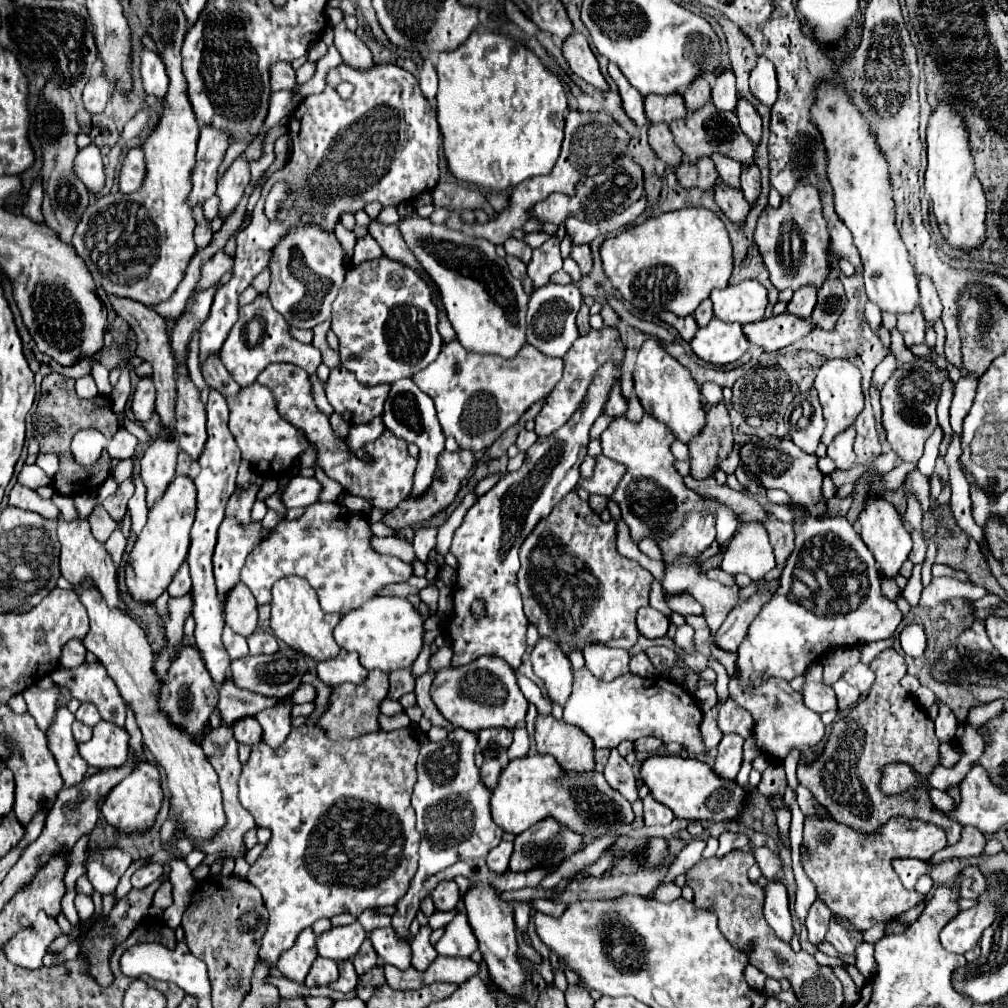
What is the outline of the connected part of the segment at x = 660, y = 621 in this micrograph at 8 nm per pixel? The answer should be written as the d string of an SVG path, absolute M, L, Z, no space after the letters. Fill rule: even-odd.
M644 606L644 608L638 610L636 624L638 624L638 632L640 632L642 636L654 640L654 638L666 636L670 622L668 622L668 618L666 618L662 612L654 610L652 606Z

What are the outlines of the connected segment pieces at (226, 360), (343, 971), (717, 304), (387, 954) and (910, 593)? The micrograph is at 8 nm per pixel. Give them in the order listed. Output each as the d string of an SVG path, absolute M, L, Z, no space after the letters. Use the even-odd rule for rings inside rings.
M262 294L256 296L256 300L252 304L240 306L240 318L232 326L230 336L226 338L226 344L222 346L220 360L226 366L226 370L232 374L232 378L242 386L254 384L258 372L262 372L262 368L266 368L272 362L296 364L296 366L304 368L308 372L308 376L312 376L316 372L318 364L322 362L320 352L312 344L304 344L290 334L290 324L284 320L284 316L280 312L276 312L272 308L270 298L262 296Z
M346 960L346 962L338 962L338 970L340 970L340 978L330 986L330 988L334 988L334 990L338 990L338 992L352 992L354 988L356 988L356 984L358 984L358 974L356 974L356 970L354 970L354 964L352 964L352 960Z
M746 280L736 286L726 286L724 290L714 290L710 300L718 320L738 324L760 320L768 306L766 288L756 280Z
M378 928L370 932L370 940L382 962L392 964L398 970L408 970L412 966L410 944L406 938L400 938L394 928Z
M923 563L914 565L912 576L908 579L906 588L902 591L902 595L911 607L916 607L919 603L923 584L921 580L921 568Z

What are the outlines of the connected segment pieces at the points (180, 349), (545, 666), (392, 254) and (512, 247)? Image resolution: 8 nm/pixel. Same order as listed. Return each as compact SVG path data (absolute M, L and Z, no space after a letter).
M212 284L210 288L194 292L188 298L188 304L186 304L184 312L180 314L180 318L176 320L176 324L170 332L170 344L172 344L172 352L178 360L178 366L186 366L190 340L192 340L194 332L200 330L204 326L204 322L208 320L216 288L218 288L218 284Z
M538 640L532 650L532 668L542 678L550 702L564 706L572 692L572 666L552 640Z
M372 220L372 224L368 226L368 232L370 232L370 236L380 244L380 248L382 248L382 252L384 252L386 258L396 260L396 262L400 262L400 264L406 264L406 266L412 268L420 278L426 276L426 270L422 268L422 264L416 260L416 256L414 256L414 254L410 252L410 248L406 246L398 224L386 226L386 224L380 224L378 220Z
M508 238L506 242L504 242L504 250L506 250L506 254L510 254L510 256L518 256L524 264L528 264L530 262L530 256L532 256L532 248L524 242L524 240L516 240L516 238Z

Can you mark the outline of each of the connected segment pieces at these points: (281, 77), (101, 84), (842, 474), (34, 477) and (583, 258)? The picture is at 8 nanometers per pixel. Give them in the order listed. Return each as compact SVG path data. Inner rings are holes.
M278 62L270 68L270 84L272 90L294 90L296 86L296 70L288 62Z
M92 76L82 92L82 102L84 108L90 114L100 114L106 108L106 100L108 100L108 92L112 90L110 80L106 80L106 76Z
M834 470L832 474L828 474L834 482L834 486L842 486L842 484L848 484L848 482L856 482L860 476L856 476L856 470Z
M24 466L18 474L18 482L22 486L28 486L32 490L40 488L40 486L48 486L50 484L50 478L46 476L44 470L40 470L38 466Z
M584 244L584 246L572 246L570 256L576 260L576 264L580 266L582 274L588 274L588 272L590 272L590 268L592 268L592 258L590 258L590 248L588 248L588 244Z

